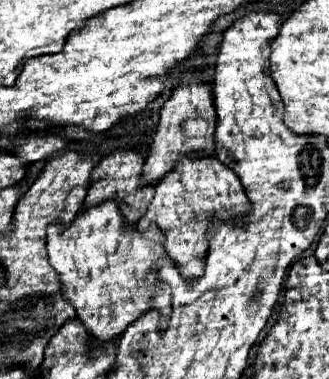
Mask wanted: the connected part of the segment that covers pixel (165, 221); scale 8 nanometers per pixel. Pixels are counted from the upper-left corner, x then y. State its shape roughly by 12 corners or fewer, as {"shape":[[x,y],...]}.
{"shape":[[180,155],[138,221],[154,221],[184,277],[202,275],[206,227],[248,199],[218,157]]}

